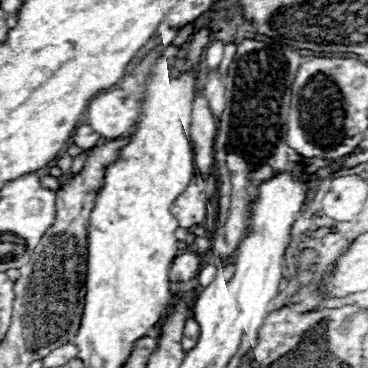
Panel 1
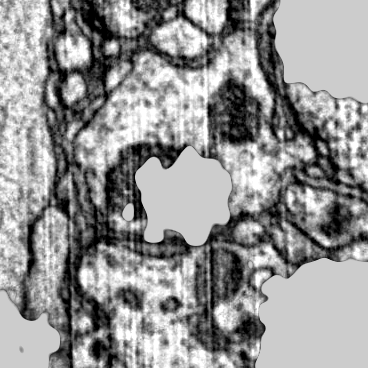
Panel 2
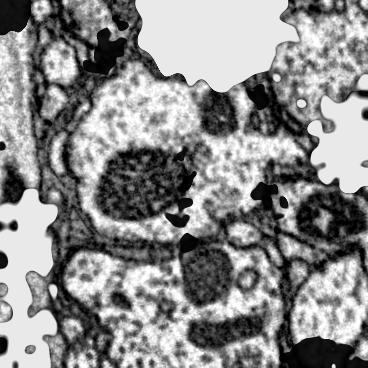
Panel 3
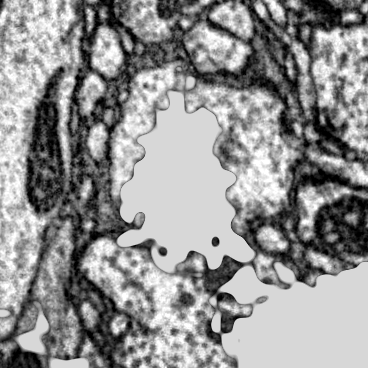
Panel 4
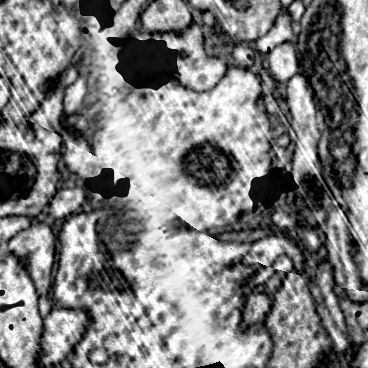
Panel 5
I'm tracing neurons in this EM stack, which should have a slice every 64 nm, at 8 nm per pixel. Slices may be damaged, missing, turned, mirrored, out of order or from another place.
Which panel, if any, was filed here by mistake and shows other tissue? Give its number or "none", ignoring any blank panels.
1

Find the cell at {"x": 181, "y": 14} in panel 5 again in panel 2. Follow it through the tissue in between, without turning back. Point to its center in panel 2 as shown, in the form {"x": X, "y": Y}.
{"x": 209, "y": 8}

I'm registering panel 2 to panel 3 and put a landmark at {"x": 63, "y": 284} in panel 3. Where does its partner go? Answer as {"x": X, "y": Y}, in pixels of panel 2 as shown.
{"x": 73, "y": 277}

